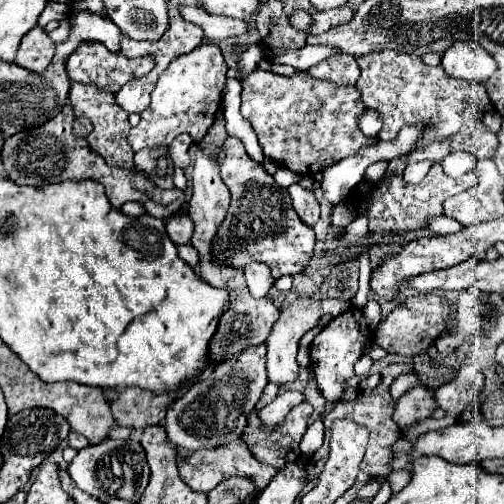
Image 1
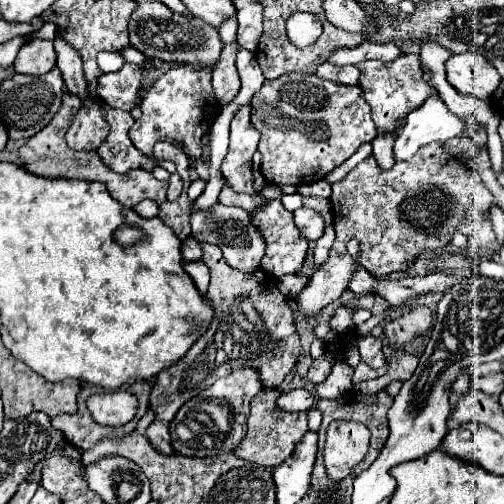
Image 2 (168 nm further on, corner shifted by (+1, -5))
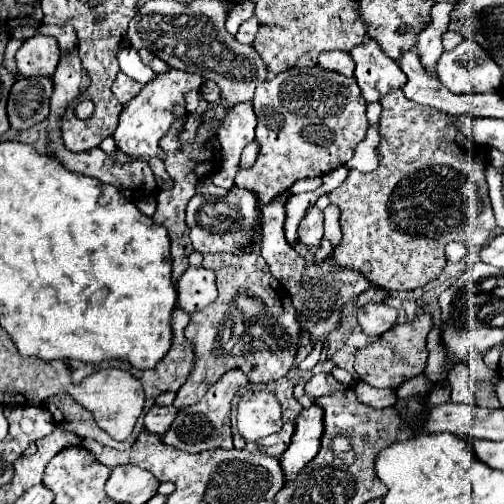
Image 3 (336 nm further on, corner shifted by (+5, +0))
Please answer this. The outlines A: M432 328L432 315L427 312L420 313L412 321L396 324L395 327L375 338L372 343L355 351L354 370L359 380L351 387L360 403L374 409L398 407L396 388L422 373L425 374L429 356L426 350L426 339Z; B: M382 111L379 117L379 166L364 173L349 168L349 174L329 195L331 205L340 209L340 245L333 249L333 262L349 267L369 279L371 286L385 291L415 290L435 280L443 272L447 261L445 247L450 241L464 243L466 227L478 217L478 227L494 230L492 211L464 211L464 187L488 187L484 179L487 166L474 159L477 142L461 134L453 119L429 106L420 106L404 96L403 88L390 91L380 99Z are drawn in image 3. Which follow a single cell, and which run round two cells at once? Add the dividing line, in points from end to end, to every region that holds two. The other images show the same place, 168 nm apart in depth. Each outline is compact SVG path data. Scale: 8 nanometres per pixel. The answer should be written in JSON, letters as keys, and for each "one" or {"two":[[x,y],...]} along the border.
{"A":{"two":[[358,381],[366,382],[371,386],[394,390]]},"B":"one"}

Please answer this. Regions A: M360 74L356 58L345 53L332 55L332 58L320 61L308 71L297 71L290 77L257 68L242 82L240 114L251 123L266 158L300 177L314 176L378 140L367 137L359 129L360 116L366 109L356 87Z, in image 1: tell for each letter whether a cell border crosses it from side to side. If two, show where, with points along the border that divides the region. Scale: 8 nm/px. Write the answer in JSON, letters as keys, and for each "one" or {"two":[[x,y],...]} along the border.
{"A":{"two":[[307,71],[317,78],[333,80],[339,85],[355,86]]}}

